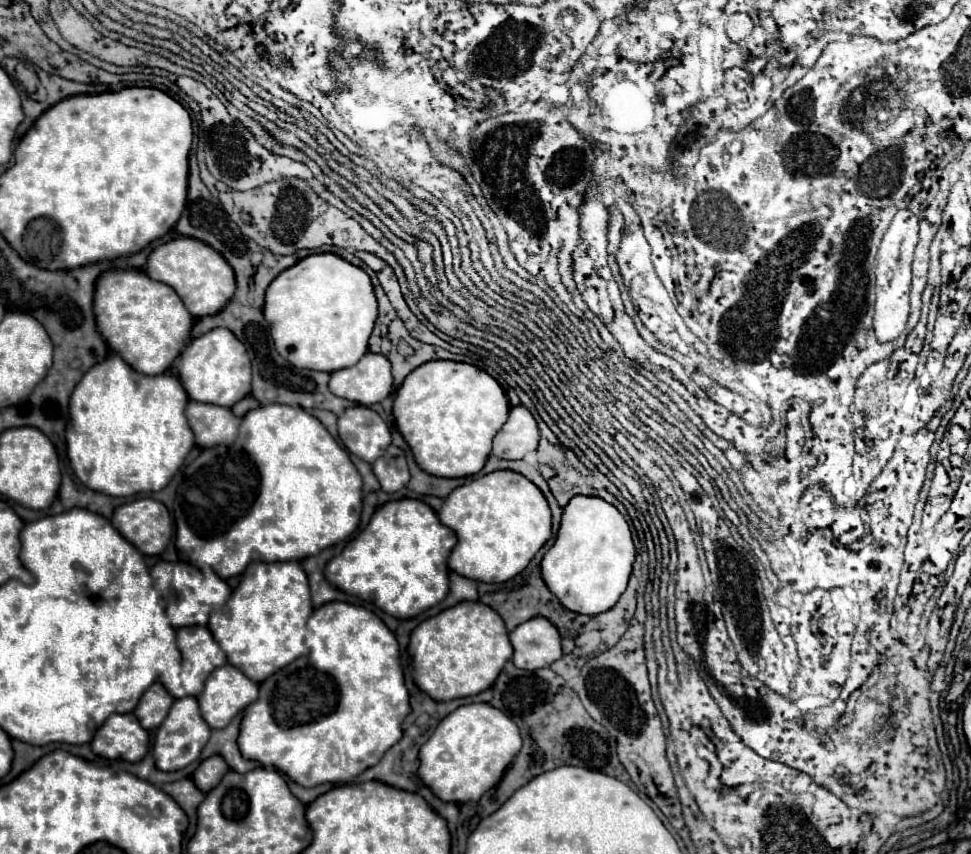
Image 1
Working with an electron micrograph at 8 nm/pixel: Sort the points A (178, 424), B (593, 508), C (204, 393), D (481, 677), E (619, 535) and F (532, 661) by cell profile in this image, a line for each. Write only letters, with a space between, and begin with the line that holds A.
A
B E
C
D
F

